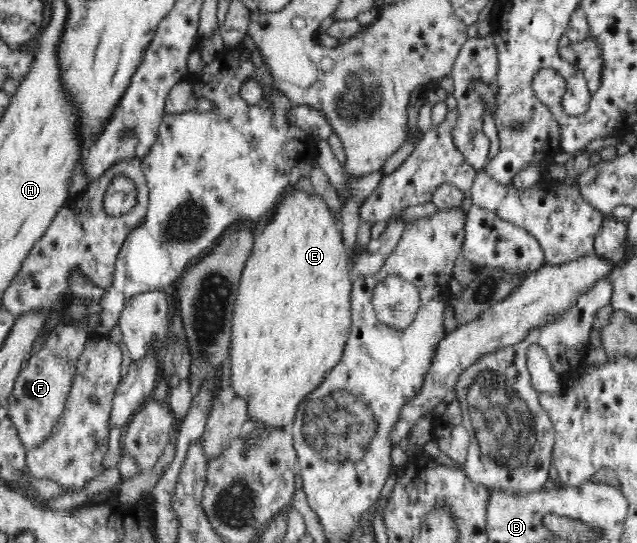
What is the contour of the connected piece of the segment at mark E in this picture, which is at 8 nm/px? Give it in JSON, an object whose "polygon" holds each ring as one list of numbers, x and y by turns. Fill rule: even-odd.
{"polygon":[[293,189,277,204,276,211,273,212,270,221,255,232,254,244,243,268,237,297,234,303,232,315,232,328,230,333,230,359,231,375,230,382,236,397,246,401,246,412,248,417,255,419,255,423,265,425,265,427,275,427,275,429,285,429,291,427,296,416,299,415,300,405,306,397,319,387,325,376,339,364,344,345,349,339,350,332,350,303,349,294,352,283,349,281,349,256,348,248,343,241,340,221,337,221,334,213,328,208,328,205,316,193,306,194,302,190]]}

